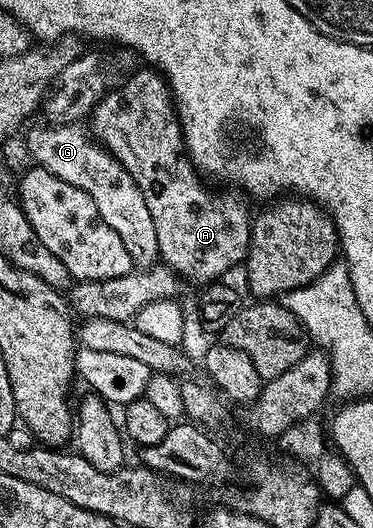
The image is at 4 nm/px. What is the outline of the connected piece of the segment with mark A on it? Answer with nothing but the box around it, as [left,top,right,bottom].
[90,69,253,285]

